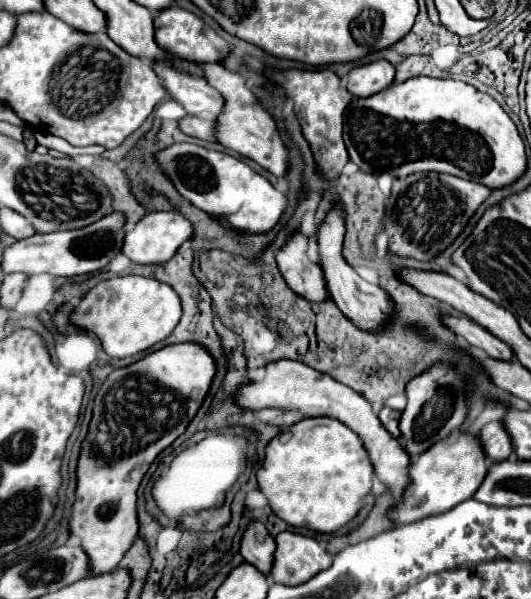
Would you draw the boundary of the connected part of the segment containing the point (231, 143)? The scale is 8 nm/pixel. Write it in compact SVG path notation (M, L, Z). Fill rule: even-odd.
M202 62L198 66L202 68L206 82L224 96L224 108L214 120L216 122L216 130L214 130L216 142L246 156L246 158L250 158L250 160L254 160L254 162L258 162L270 174L282 178L286 172L286 150L282 146L282 140L278 136L278 130L276 130L272 116L254 98L252 90L246 86L244 78L236 72L222 68L220 64L204 64Z

